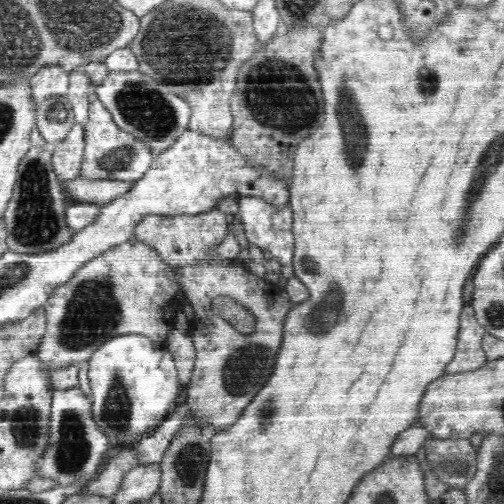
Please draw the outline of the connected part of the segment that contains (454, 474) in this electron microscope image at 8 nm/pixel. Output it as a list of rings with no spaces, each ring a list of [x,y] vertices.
[[[431,437],[422,449],[432,472],[448,487],[464,488],[474,478],[476,450],[468,439]]]

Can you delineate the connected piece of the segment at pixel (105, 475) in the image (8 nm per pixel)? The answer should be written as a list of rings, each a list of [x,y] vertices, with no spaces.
[[[124,445],[122,451],[102,465],[96,478],[92,478],[82,488],[82,492],[78,492],[78,495],[97,495],[104,498],[113,498],[124,475],[138,464],[133,447]]]

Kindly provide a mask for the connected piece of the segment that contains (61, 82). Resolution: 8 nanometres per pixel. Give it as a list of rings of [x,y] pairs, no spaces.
[[[46,65],[30,78],[36,108],[50,96],[66,95],[70,86],[69,74],[58,65]]]

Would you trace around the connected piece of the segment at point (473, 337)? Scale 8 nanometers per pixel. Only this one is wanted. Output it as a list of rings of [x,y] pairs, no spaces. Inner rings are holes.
[[[464,306],[459,318],[459,333],[454,358],[445,367],[446,373],[476,371],[484,367],[487,356],[482,341],[487,333],[478,322],[471,306]]]

